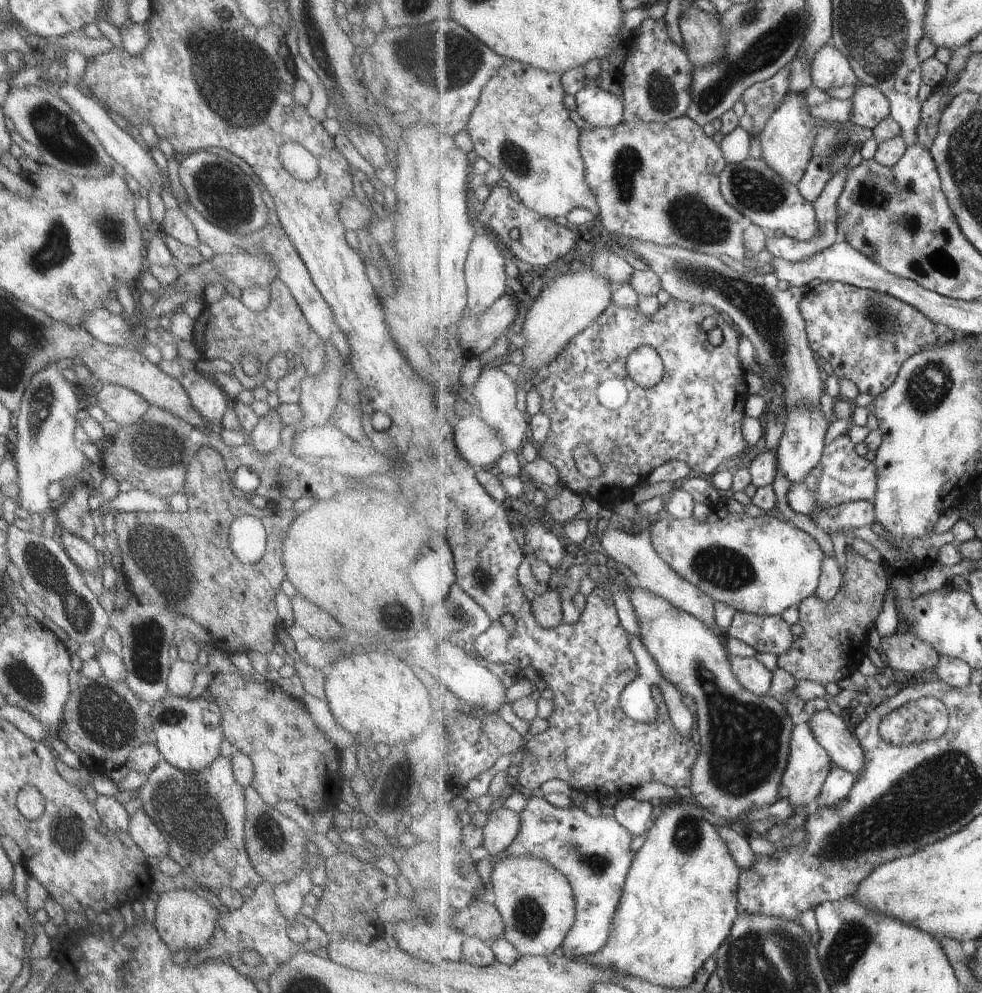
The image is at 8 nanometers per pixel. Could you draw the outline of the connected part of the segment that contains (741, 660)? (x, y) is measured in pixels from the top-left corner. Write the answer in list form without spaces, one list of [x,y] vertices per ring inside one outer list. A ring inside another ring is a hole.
[[[731,657],[732,669],[741,684],[753,694],[765,697],[772,688],[774,671],[763,666],[755,657]]]

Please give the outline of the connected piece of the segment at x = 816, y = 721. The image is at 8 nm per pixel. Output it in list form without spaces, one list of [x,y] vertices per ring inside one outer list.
[[[829,709],[815,711],[807,721],[816,732],[821,746],[828,750],[833,761],[856,776],[862,777],[866,764],[861,741],[856,737],[845,715],[833,714]]]

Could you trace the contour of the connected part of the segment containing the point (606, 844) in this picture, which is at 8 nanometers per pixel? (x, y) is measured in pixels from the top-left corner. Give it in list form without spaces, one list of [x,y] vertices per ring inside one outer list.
[[[533,796],[527,798],[525,808],[519,812],[522,816],[522,829],[519,836],[515,837],[513,844],[502,850],[499,854],[489,856],[492,864],[499,863],[508,857],[513,859],[534,855],[540,856],[554,867],[557,867],[571,883],[576,896],[576,922],[571,932],[567,935],[562,946],[562,952],[567,955],[587,955],[598,953],[608,944],[608,938],[612,936],[612,926],[615,922],[617,909],[624,893],[624,886],[628,872],[632,867],[636,852],[633,852],[633,833],[625,828],[614,815],[602,814],[590,815],[585,809],[573,808],[562,809],[553,806],[545,797]]]

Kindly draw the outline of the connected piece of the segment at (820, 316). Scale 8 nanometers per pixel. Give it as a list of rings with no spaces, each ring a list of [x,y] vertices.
[[[819,282],[803,297],[800,309],[806,320],[808,339],[813,350],[831,366],[839,378],[851,380],[859,392],[865,392],[874,399],[889,390],[897,380],[900,370],[913,355],[944,340],[942,326],[925,316],[917,307],[896,296],[873,289],[864,289],[849,283]]]

